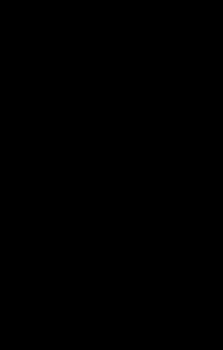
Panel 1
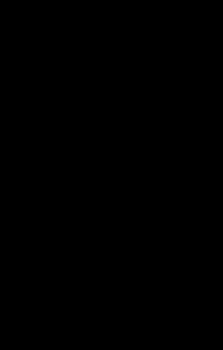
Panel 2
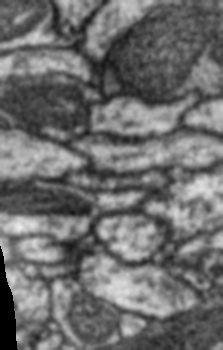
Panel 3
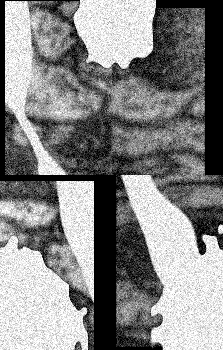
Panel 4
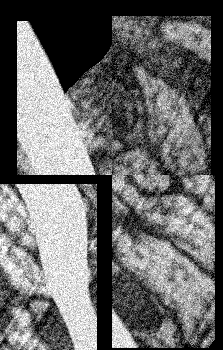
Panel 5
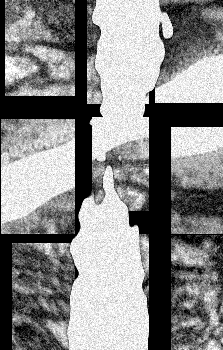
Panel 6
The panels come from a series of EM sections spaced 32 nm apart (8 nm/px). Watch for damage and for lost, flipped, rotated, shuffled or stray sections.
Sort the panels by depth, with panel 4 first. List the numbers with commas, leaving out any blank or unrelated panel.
4, 3, 6, 5

